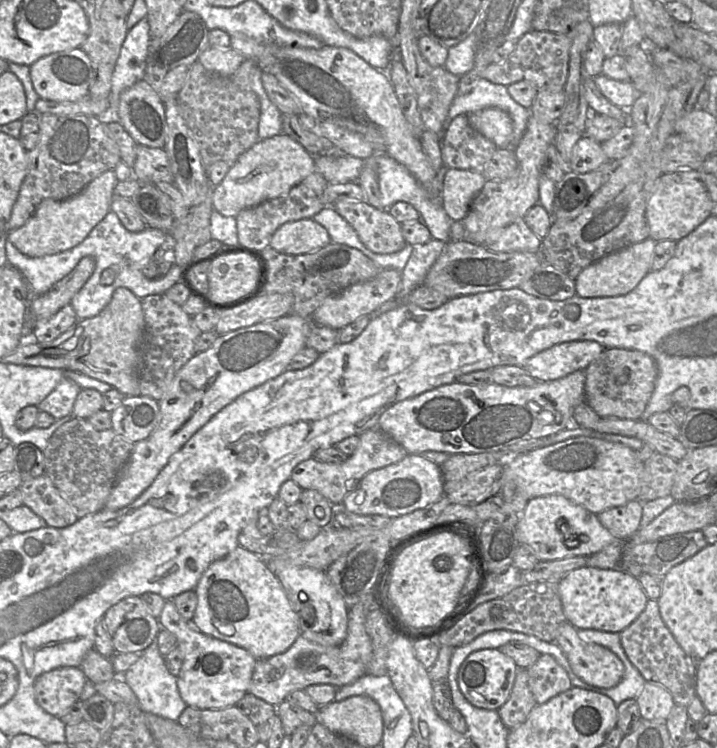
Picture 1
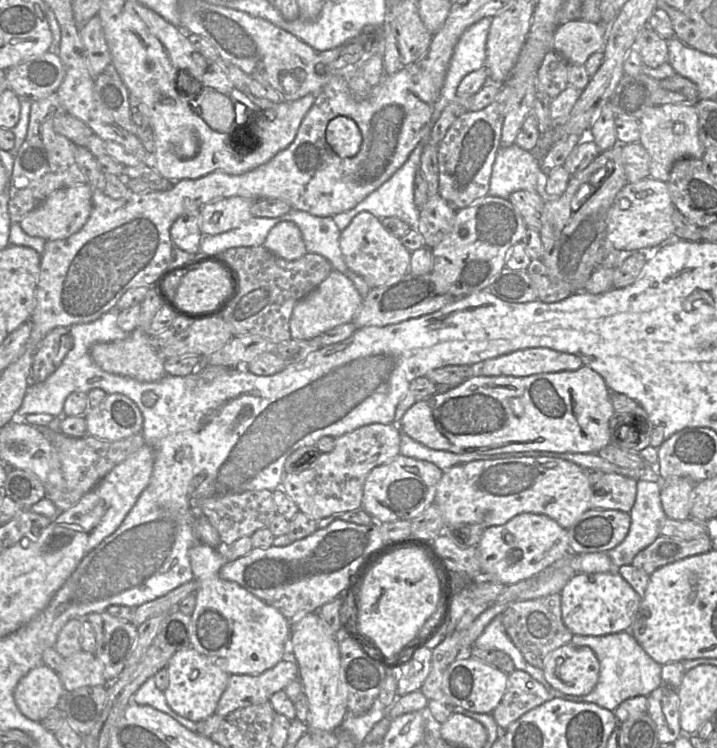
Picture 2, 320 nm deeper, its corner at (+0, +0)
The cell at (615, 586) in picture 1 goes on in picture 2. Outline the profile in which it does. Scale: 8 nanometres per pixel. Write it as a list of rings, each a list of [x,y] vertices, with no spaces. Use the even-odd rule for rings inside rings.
[[[617,570],[608,573],[576,573],[560,595],[563,623],[573,635],[582,636],[629,631],[642,600]]]

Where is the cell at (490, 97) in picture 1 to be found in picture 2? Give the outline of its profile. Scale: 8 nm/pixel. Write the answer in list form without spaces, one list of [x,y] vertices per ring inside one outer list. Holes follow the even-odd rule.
[[[516,143],[500,147],[490,177],[488,194],[508,199],[519,190],[542,192],[541,158]]]

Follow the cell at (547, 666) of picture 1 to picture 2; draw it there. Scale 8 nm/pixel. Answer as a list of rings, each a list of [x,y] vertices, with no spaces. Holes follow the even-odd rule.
[[[515,669],[508,675],[505,693],[491,714],[500,729],[505,730],[526,712],[552,698],[541,683],[525,671]]]

